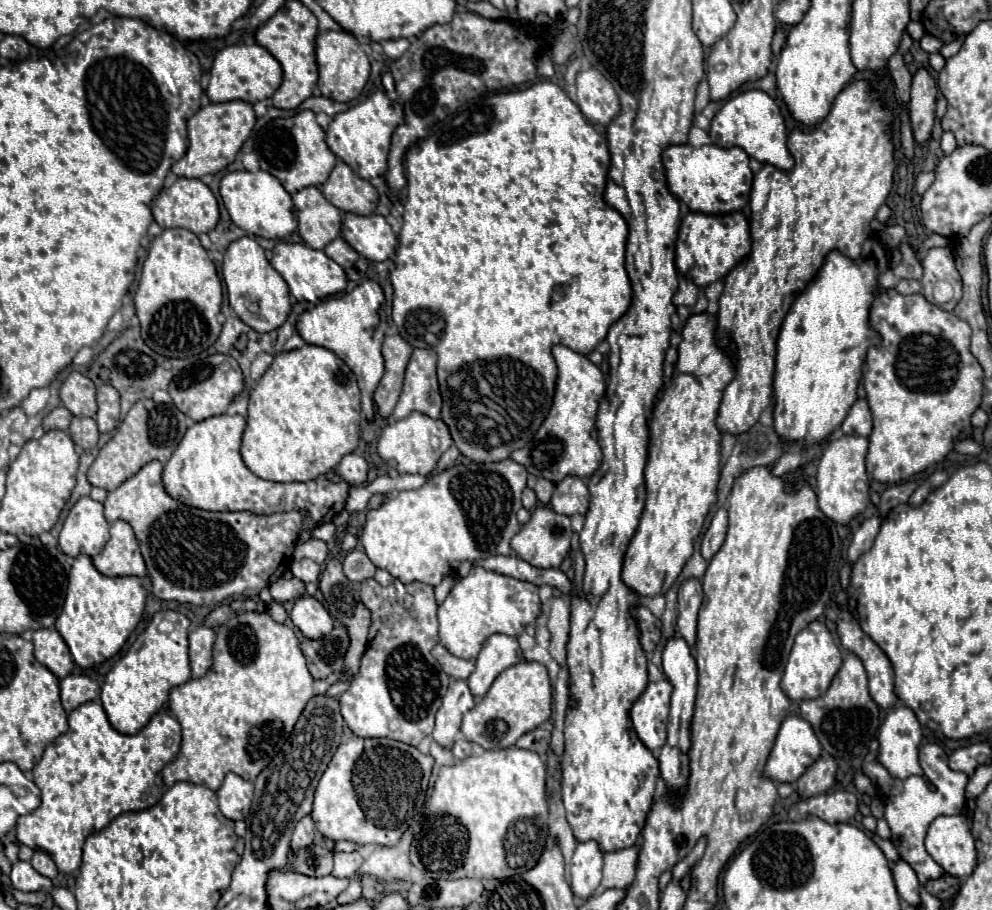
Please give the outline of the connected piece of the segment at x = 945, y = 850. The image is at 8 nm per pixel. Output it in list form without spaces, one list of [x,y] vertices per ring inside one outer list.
[[[938,816],[926,834],[926,852],[952,876],[966,878],[976,868],[974,836],[970,834],[970,820],[966,816]]]

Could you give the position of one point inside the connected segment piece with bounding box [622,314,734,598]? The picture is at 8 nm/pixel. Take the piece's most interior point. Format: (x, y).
(683, 465)

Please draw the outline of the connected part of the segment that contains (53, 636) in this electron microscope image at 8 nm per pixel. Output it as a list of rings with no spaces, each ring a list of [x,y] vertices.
[[[54,628],[34,630],[34,656],[56,678],[64,678],[72,672],[74,660],[64,638]]]

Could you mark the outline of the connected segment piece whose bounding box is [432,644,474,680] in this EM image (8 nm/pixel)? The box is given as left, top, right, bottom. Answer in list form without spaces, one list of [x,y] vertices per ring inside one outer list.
[[[442,644],[432,650],[432,656],[440,662],[440,666],[444,668],[444,672],[446,672],[448,676],[452,676],[452,678],[466,680],[466,678],[472,674],[472,670],[474,670],[474,662],[462,660],[462,658],[458,658],[458,656],[450,654]]]

